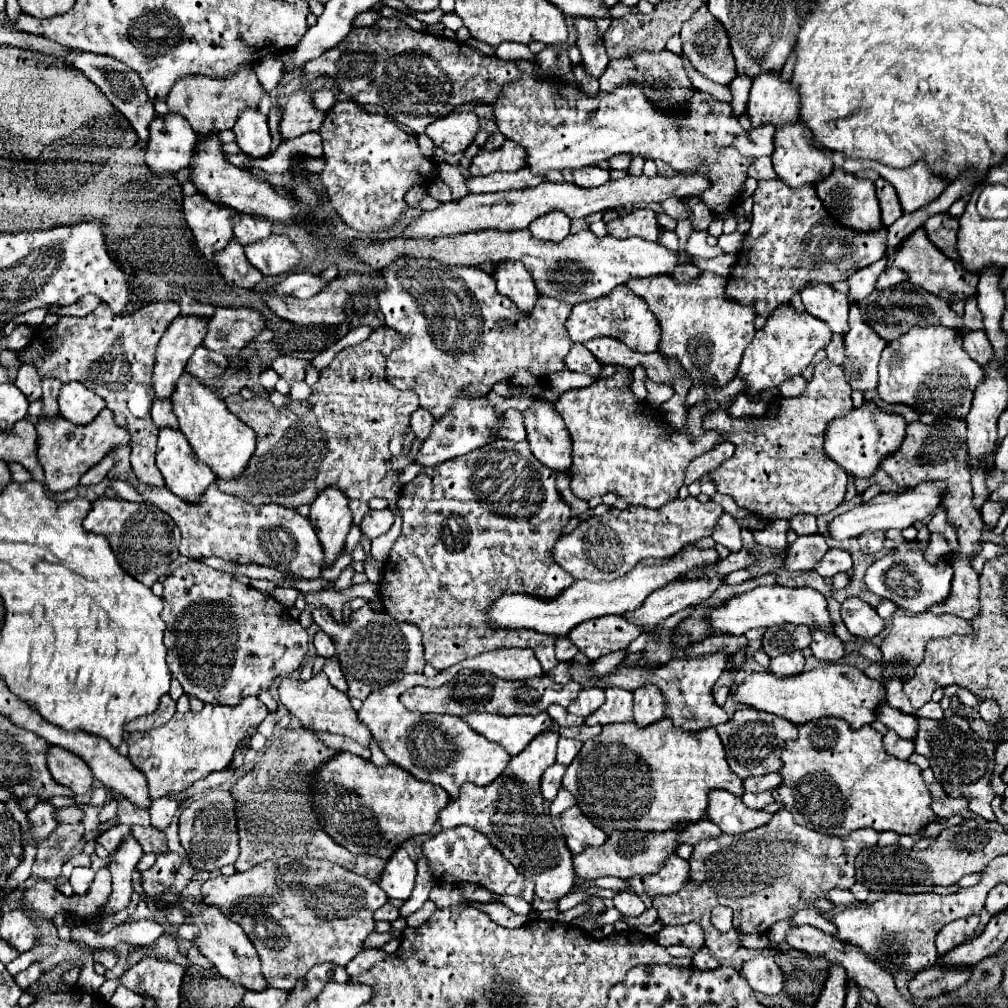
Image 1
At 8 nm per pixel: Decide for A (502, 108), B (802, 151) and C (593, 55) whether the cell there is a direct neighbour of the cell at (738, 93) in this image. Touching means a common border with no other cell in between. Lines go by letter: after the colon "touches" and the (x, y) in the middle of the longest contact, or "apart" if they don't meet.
A: touches (733, 109)
B: apart
C: apart

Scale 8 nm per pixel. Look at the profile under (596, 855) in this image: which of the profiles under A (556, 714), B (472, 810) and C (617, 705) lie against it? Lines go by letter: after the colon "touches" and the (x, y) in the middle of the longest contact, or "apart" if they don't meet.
A: apart
B: touches (573, 866)
C: apart

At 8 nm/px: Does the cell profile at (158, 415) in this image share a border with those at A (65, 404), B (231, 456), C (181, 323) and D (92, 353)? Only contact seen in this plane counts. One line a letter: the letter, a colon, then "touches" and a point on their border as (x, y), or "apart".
A: apart
B: touches (174, 412)
C: touches (162, 398)
D: touches (151, 415)

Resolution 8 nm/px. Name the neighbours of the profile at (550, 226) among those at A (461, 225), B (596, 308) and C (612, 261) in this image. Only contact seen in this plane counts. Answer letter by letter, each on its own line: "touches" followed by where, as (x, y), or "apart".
A: touches (550, 212)
B: apart
C: touches (543, 239)

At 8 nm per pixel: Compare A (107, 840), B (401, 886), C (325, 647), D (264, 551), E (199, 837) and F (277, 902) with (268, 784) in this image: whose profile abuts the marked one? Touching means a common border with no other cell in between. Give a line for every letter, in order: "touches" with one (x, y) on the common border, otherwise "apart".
A: apart
B: touches (382, 871)
C: apart
D: apart
E: touches (236, 825)
F: touches (311, 857)

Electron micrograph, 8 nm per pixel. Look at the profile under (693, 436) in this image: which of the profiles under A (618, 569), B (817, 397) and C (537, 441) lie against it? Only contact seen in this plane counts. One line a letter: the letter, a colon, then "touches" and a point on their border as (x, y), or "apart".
A: touches (652, 507)
B: touches (713, 429)
C: touches (569, 434)

